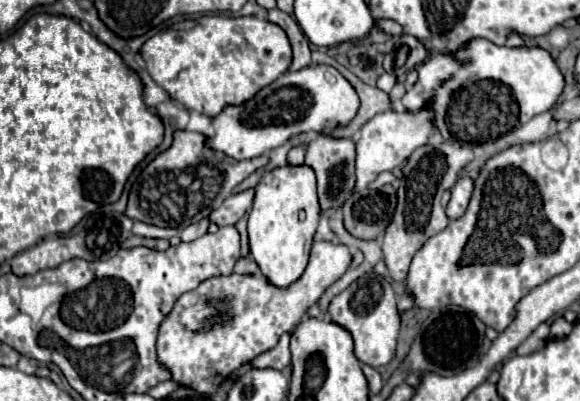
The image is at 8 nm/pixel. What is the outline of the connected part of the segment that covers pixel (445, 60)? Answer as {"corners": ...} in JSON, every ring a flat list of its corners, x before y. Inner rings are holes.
{"corners":[[476,38,468,44,466,50,460,50,452,56,430,56,422,66,418,68,418,80,416,84,406,90,402,96,402,104,408,110,420,110,426,100,434,98,434,110,436,110,436,126,442,132,442,136,448,142,458,142,460,146,472,146,488,140,496,140,522,124,526,124,532,116,542,114,550,110,562,88,564,88,564,76,560,74,560,68,552,60,552,56,542,48,506,48,496,46,484,38]]}

